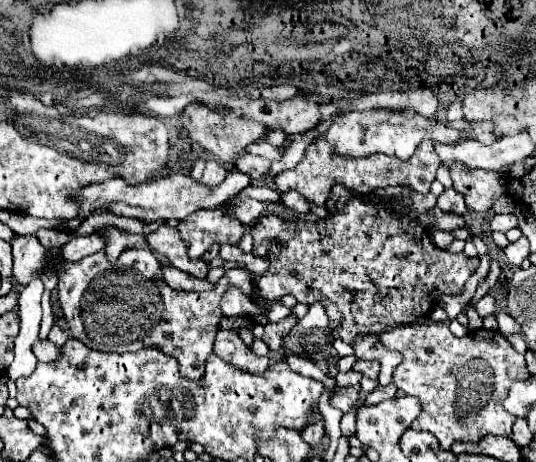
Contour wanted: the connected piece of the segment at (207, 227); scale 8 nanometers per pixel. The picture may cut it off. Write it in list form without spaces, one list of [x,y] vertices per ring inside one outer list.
[[[249,185],[245,189],[245,195],[241,195],[241,199],[230,199],[223,207],[199,209],[195,215],[189,215],[187,219],[177,223],[177,231],[183,239],[183,243],[187,245],[187,255],[191,261],[197,261],[203,257],[203,253],[211,247],[211,245],[239,245],[245,228],[231,215],[227,215],[227,211],[231,211],[237,203],[241,203],[247,195],[259,201],[265,201],[263,195],[265,187],[253,187]]]

